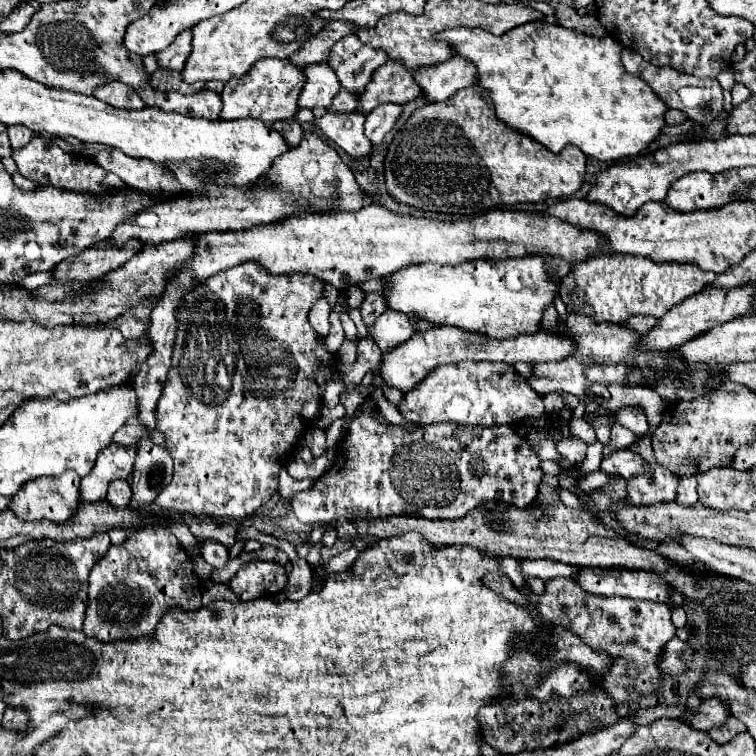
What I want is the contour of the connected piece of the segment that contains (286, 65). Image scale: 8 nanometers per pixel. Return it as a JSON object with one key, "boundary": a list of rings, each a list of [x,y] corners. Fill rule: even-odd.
{"boundary":[[[264,58],[256,62],[242,78],[232,78],[224,84],[224,90],[220,94],[222,98],[220,120],[258,118],[262,122],[276,122],[294,118],[298,110],[296,98],[300,94],[300,86],[304,86],[302,70],[296,70],[296,66],[292,66],[288,60]]]}

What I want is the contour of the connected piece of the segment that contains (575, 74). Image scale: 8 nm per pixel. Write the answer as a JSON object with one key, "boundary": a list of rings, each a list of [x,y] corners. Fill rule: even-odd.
{"boundary":[[[534,20],[512,28],[502,36],[492,36],[480,28],[448,28],[434,34],[436,40],[444,40],[464,60],[472,62],[478,72],[476,84],[484,88],[496,108],[498,120],[516,132],[528,134],[552,152],[560,152],[566,146],[580,148],[586,156],[600,162],[616,162],[632,158],[646,150],[646,146],[666,126],[664,112],[668,110],[644,82],[632,78],[620,62],[622,46],[606,36],[592,38],[580,32],[550,24],[546,20]]]}

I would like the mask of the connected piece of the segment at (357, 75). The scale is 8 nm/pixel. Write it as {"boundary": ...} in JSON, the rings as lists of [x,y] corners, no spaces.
{"boundary":[[[348,34],[332,46],[326,62],[336,72],[342,88],[352,94],[362,94],[376,68],[380,68],[386,60],[388,58],[384,50],[372,50],[370,46],[364,46],[354,34]]]}

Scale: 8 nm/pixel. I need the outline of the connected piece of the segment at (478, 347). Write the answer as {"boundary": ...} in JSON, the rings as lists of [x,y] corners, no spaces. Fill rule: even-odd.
{"boundary":[[[440,326],[440,328],[430,328],[424,332],[416,332],[412,338],[408,338],[404,344],[382,352],[382,364],[380,364],[380,376],[382,380],[398,390],[408,390],[412,382],[420,382],[428,370],[434,370],[436,366],[442,364],[452,364],[460,360],[490,360],[490,362],[506,362],[506,364],[516,364],[516,362],[556,362],[564,360],[572,352],[572,342],[566,338],[560,338],[556,334],[546,334],[546,332],[536,332],[536,334],[518,334],[512,338],[484,338],[478,334],[464,334],[464,330],[456,330],[454,326]]]}

